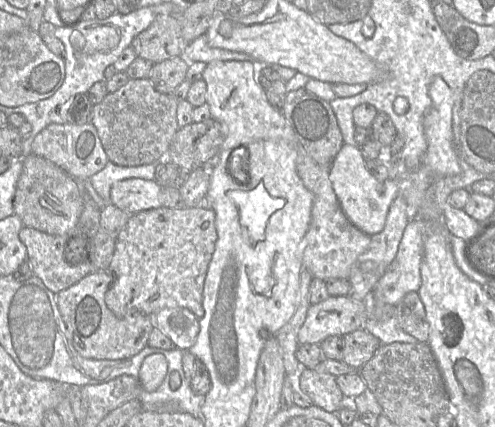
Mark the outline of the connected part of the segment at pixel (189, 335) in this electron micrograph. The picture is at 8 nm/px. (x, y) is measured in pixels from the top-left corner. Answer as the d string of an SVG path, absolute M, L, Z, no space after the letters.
M164 308L153 315L153 320L175 347L183 351L194 345L200 330L199 318L187 308Z

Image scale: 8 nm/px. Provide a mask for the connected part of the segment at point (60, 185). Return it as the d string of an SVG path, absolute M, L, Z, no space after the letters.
M30 154L22 159L22 171L16 183L13 199L14 214L25 227L49 235L62 235L78 226L83 201L78 180L40 156Z

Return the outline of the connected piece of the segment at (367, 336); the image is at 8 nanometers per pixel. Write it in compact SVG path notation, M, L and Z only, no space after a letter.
M365 328L355 330L343 336L342 361L359 370L366 364L382 345L380 340Z

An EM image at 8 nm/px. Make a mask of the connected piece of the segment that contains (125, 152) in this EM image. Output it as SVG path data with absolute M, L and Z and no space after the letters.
M149 78L129 79L120 89L107 96L92 112L91 123L98 132L109 161L119 166L156 165L166 158L169 146L179 129L178 102L173 94L157 91Z

